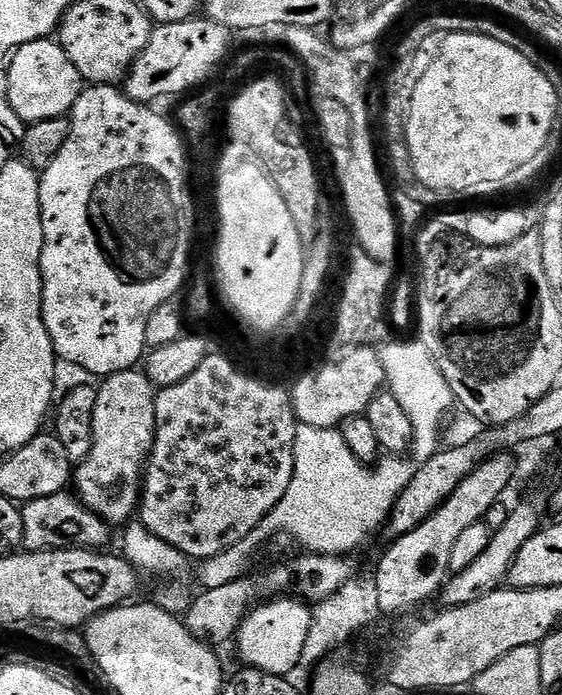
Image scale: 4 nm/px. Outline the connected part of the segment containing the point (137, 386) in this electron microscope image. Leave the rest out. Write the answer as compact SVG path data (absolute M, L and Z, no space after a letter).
M127 368L125 372L119 372L113 376L103 377L102 383L96 388L98 394L98 402L94 402L94 434L92 435L92 449L90 454L86 454L86 458L81 464L75 465L74 468L74 492L81 504L85 504L94 514L98 514L110 526L124 526L137 515L140 506L140 493L144 482L144 465L148 462L148 456L152 452L152 443L154 442L154 434L156 433L156 394L157 387L152 384L150 378L143 370L136 368Z

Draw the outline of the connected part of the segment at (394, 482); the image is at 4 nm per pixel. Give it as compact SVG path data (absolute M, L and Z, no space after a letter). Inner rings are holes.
M297 423L294 478L290 478L290 490L286 490L286 498L262 518L254 531L228 549L226 560L232 563L231 575L243 577L251 569L248 567L256 551L275 536L288 535L304 547L301 549L318 556L347 557L348 552L358 551L379 528L381 531L387 525L392 508L402 490L410 484L410 478L414 478L416 469L417 465L411 464L408 458L391 454L373 464L359 460L354 458L350 446L346 446L337 429Z

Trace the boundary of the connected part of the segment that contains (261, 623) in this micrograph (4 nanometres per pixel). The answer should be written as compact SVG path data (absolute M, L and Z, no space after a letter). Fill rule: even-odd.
M272 598L253 607L234 637L234 645L240 650L243 663L249 668L287 677L300 664L312 614L313 609L299 598Z

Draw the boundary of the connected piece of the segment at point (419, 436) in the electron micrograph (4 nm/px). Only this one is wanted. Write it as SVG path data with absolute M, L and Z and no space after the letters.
M396 340L393 344L385 343L379 349L382 358L382 366L384 367L384 379L390 385L390 390L394 394L394 398L398 398L398 403L406 410L406 414L410 414L410 422L414 422L414 438L412 439L411 459L416 459L417 465L425 464L431 456L441 447L440 444L440 427L444 424L444 415L451 408L454 408L454 397L450 386L446 382L446 378L442 378L442 374L438 370L438 366L434 362L434 358L424 349L423 344L408 340Z

